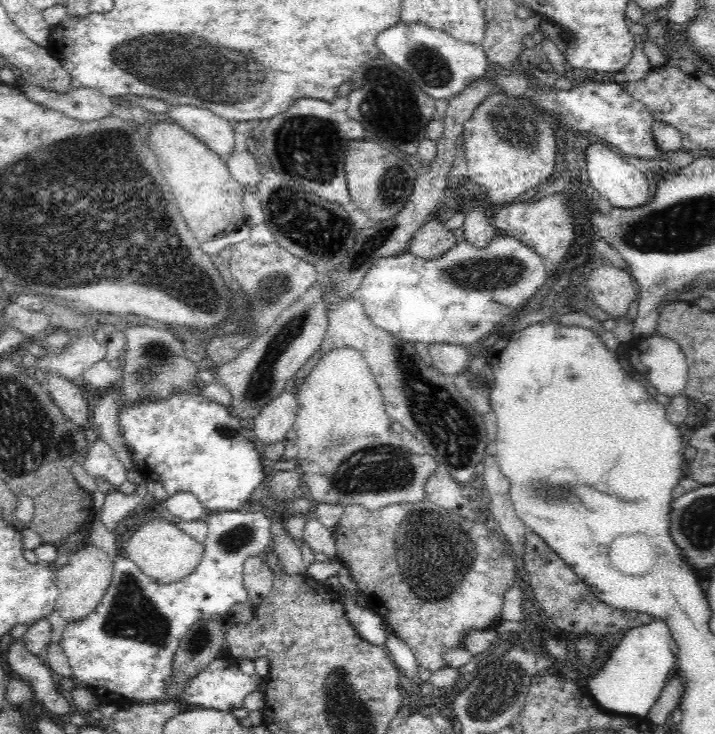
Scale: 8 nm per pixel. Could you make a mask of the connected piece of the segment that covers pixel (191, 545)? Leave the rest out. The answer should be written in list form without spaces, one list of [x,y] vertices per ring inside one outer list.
[[[156,518],[142,522],[123,544],[122,550],[125,552],[124,556],[132,560],[146,576],[158,583],[172,584],[194,572],[201,561],[204,549],[204,544],[198,543],[171,522],[163,518]]]

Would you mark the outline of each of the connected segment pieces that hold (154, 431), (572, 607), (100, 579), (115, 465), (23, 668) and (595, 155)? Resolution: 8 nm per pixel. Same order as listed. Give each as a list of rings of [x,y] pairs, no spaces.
[[[174,393],[164,400],[144,398],[142,402],[124,404],[118,412],[118,425],[133,452],[136,472],[147,481],[160,482],[168,497],[179,492],[194,494],[207,513],[242,510],[248,496],[266,478],[259,446],[243,437],[239,419],[219,401],[208,400],[197,393]]]
[[[530,530],[526,533],[523,562],[524,568],[528,570],[536,601],[542,606],[546,616],[564,632],[562,636],[573,638],[588,634],[614,634],[642,625],[640,614],[636,611],[614,609],[596,598],[586,583],[582,582],[548,543]]]
[[[92,544],[70,555],[64,566],[54,569],[59,588],[54,610],[57,610],[67,622],[88,616],[108,590],[109,582],[112,580],[112,564],[113,560],[108,553]]]
[[[98,437],[94,445],[86,451],[86,458],[81,461],[81,468],[96,480],[105,481],[114,486],[118,491],[118,486],[126,481],[126,469],[122,462],[116,457],[116,453],[110,445]]]
[[[29,625],[14,626],[10,632],[13,640],[4,653],[11,670],[11,675],[18,676],[32,688],[35,697],[42,702],[44,708],[56,716],[73,714],[74,706],[66,693],[58,688],[57,678],[46,662],[40,661],[24,644],[23,634]]]
[[[598,141],[588,145],[585,153],[590,184],[598,190],[600,196],[607,198],[612,206],[636,208],[636,206],[644,206],[644,202],[650,200],[653,182],[647,178],[645,173],[640,172],[639,167],[624,161],[624,157],[621,157],[619,152],[612,151],[603,141]]]

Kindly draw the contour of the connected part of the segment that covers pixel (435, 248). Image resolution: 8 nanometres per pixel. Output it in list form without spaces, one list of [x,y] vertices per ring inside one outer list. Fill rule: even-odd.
[[[434,215],[412,236],[410,253],[424,260],[436,260],[456,244],[452,231],[444,227],[445,218]]]

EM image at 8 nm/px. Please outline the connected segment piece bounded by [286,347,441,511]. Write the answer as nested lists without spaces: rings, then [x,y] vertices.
[[[340,347],[324,353],[296,393],[296,418],[286,439],[292,440],[297,446],[294,461],[302,476],[303,488],[315,504],[327,502],[344,507],[357,504],[373,511],[391,504],[417,503],[427,498],[424,485],[432,473],[441,470],[441,465],[426,452],[422,458],[416,456],[403,445],[401,435],[390,427],[384,397],[360,351],[352,347]]]

